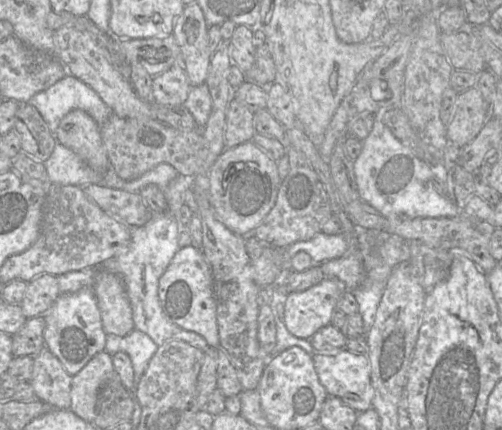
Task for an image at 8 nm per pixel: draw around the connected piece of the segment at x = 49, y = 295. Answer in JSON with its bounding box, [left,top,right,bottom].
[20,274,61,319]

